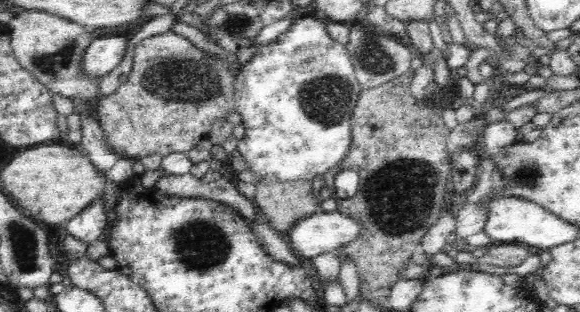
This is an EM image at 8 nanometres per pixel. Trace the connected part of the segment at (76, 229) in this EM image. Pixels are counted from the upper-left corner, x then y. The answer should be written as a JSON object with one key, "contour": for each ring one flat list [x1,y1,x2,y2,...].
{"contour":[[99,202,67,222,67,236,73,236,77,242,85,244,87,248,95,246,105,240,103,236,107,230,107,220,109,214,105,212,103,202]]}

